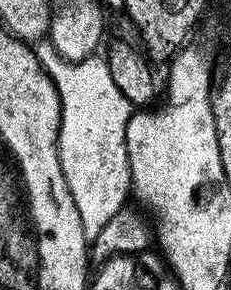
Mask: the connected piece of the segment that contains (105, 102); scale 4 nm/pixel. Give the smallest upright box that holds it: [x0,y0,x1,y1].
[33,38,132,242]

